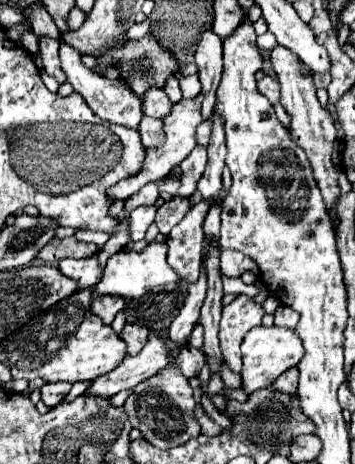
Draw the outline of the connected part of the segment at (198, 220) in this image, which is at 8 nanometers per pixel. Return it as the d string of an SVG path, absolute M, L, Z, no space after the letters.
M220 190L214 198L196 204L168 234L168 262L176 274L186 282L196 282L202 264L202 240L204 218L214 204L222 204L228 190Z

